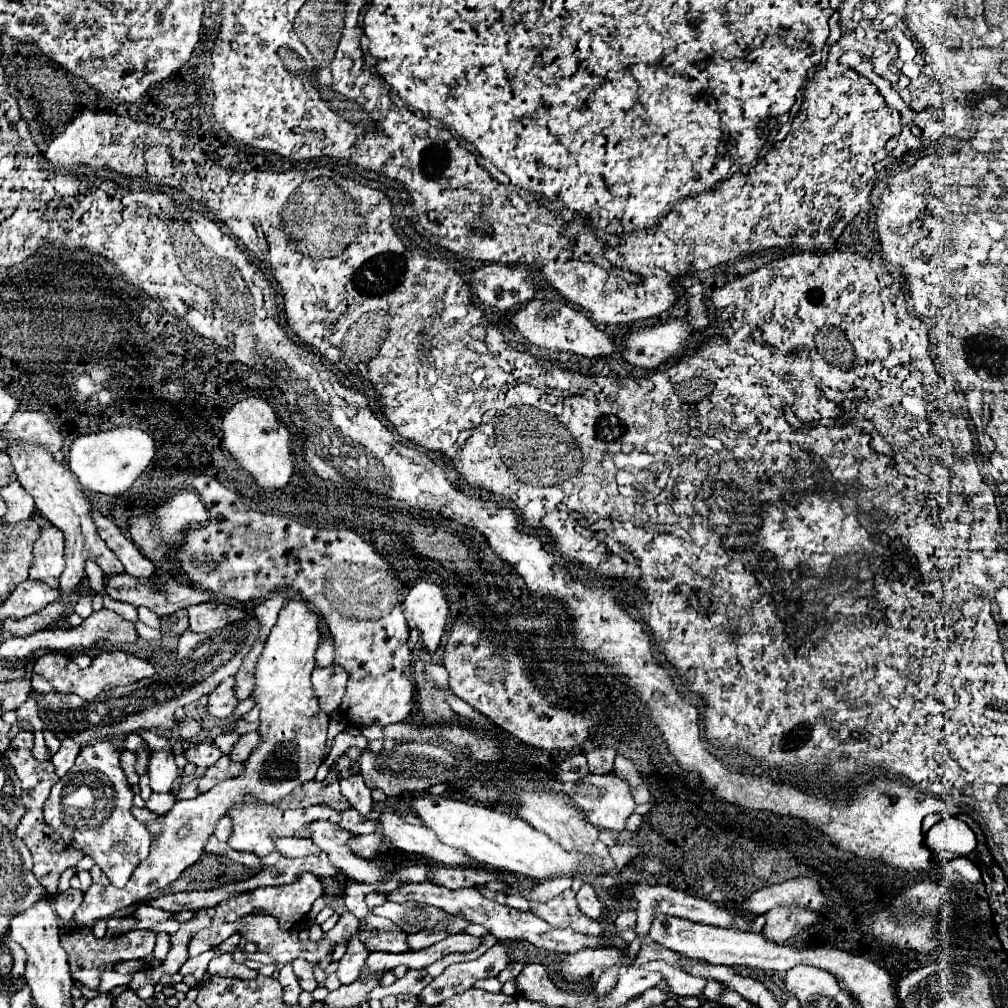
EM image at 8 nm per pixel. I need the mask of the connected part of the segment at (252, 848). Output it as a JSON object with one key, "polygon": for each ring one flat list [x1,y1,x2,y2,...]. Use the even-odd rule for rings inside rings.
{"polygon":[[244,801,242,805,234,805,228,817,232,819,232,833,228,845,236,851,254,853,258,857,266,857,274,851,274,837,310,837,308,825,312,821,330,821,334,825,340,823,340,811,328,809,328,805,310,805,306,809,280,811,274,805,262,805,262,801]]}

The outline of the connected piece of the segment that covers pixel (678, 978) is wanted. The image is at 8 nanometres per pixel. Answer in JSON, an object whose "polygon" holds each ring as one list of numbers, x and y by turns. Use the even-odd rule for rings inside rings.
{"polygon":[[650,961,644,965,644,969,648,971,660,971,668,989,680,997,686,997,686,995,694,995,694,997,702,997,702,991,706,987,706,979,702,977,694,977,694,975,688,975,684,973,682,969,676,969,674,965,670,963,664,963,664,961]]}

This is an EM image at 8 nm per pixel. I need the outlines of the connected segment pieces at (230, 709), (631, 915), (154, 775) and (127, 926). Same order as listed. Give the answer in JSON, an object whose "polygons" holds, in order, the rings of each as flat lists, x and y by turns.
{"polygons":[[[228,677,210,693,208,713,220,719,226,719,234,713,236,707,238,707,238,697,234,695,234,679]],[[626,909,617,914,615,923,620,931,633,928,636,925,637,914,635,910]],[[152,753,148,775,154,793,170,793,172,781,178,777,178,765,174,763,174,757,166,753]],[[126,915,126,917,110,917,110,919,108,919,108,935,126,933,126,931,130,931,136,923,138,923,138,919,136,919,134,915]]]}

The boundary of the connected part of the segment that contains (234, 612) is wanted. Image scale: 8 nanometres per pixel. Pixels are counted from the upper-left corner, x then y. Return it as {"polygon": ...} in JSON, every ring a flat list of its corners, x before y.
{"polygon":[[198,603,188,605,188,623,190,631,194,633,206,633,221,629,230,621,240,621,244,617,244,611,238,611,236,607,230,607,226,603]]}

